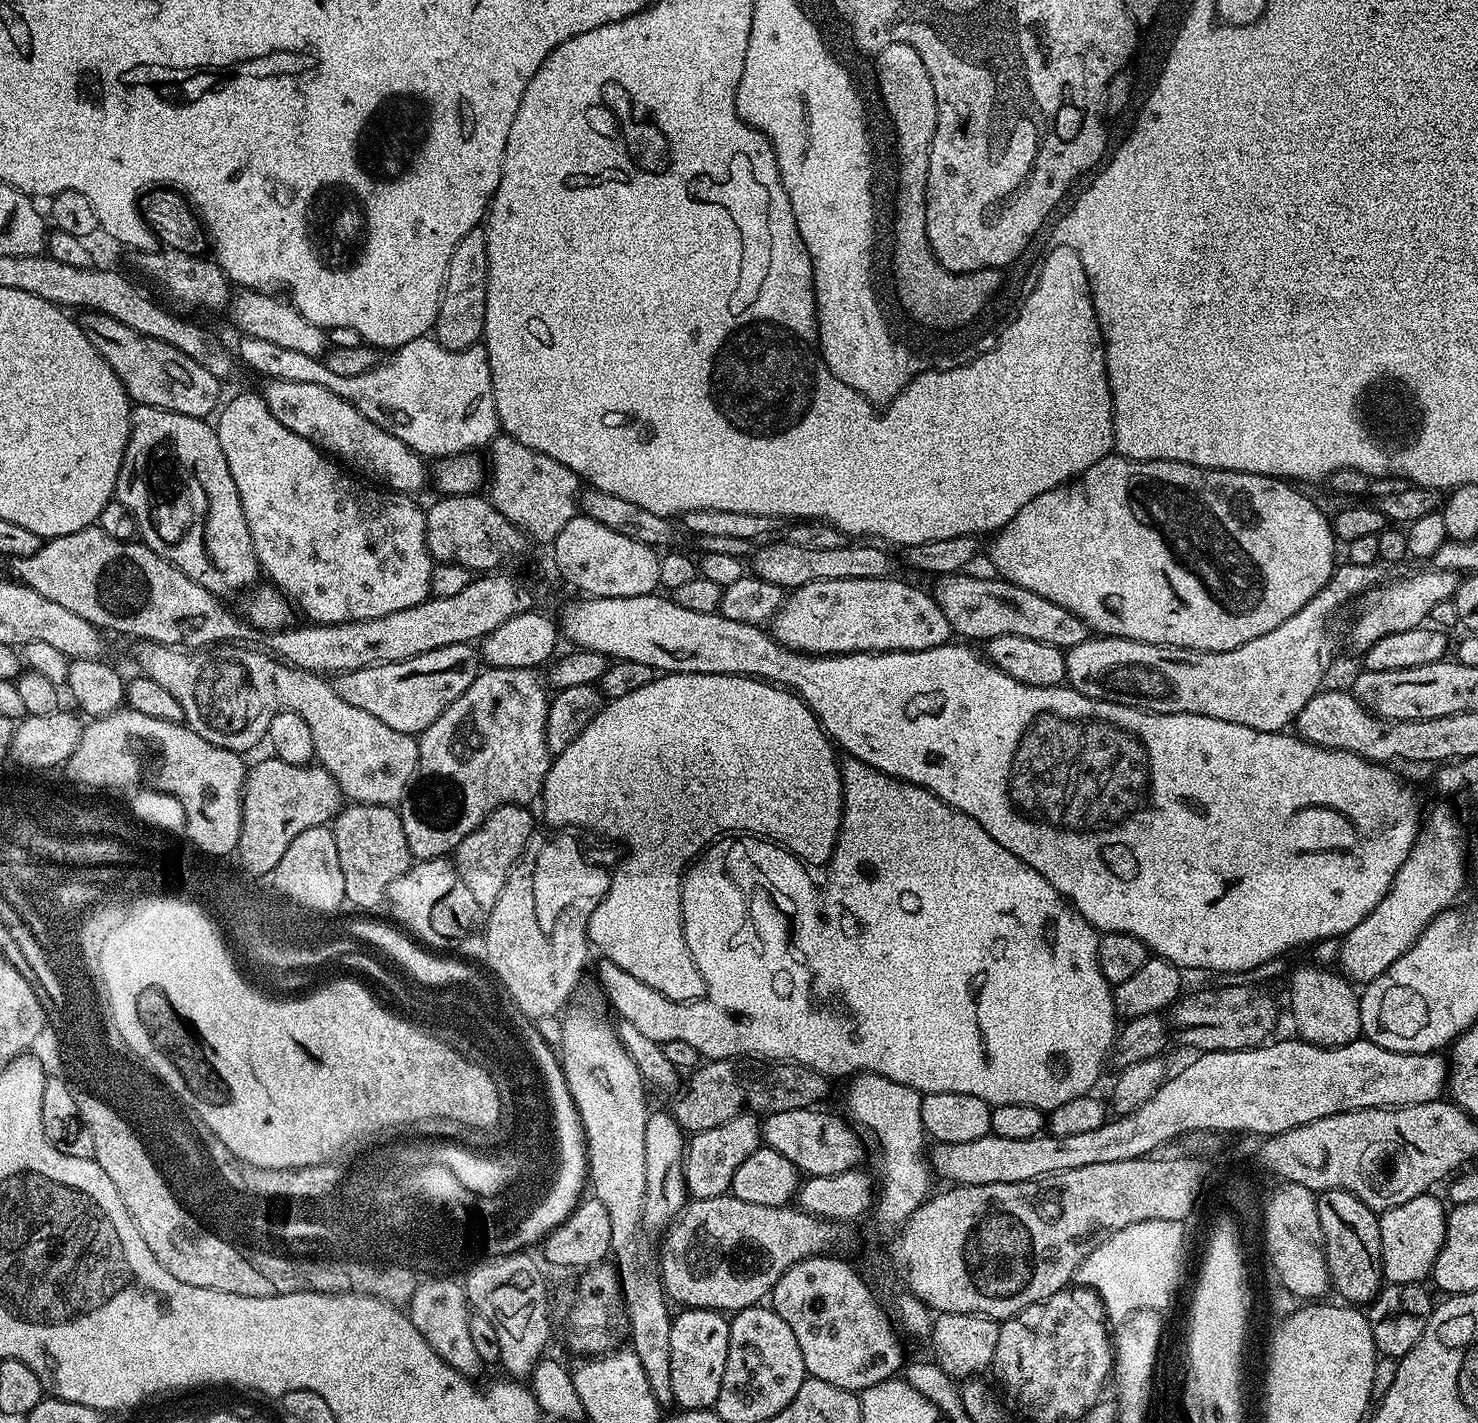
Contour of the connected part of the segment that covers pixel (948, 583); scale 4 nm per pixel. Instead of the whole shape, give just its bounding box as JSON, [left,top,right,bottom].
[934,575,1090,650]

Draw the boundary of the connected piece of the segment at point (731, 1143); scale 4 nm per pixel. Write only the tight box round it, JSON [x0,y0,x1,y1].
[684,1112,762,1200]

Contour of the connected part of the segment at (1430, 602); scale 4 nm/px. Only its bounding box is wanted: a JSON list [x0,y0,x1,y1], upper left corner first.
[1352,568,1461,654]

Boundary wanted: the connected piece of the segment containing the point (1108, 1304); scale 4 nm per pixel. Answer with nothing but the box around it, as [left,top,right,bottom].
[1075,1220,1184,1322]

